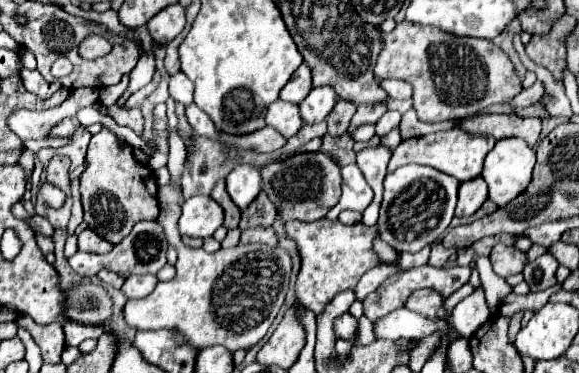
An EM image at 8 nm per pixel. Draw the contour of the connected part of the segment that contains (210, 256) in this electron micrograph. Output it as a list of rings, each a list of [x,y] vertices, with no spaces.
[[[177,133],[169,135],[169,163],[167,169],[171,173],[171,183],[165,187],[159,187],[159,207],[161,213],[157,217],[157,223],[165,229],[167,241],[175,247],[177,251],[177,275],[167,281],[167,283],[157,283],[155,291],[143,299],[131,299],[127,301],[123,315],[125,315],[125,323],[137,331],[143,329],[173,329],[179,331],[185,341],[189,341],[189,345],[193,345],[193,349],[203,349],[203,347],[211,347],[211,345],[223,345],[229,351],[237,351],[237,349],[249,349],[253,347],[259,339],[265,337],[267,329],[271,327],[275,315],[279,313],[283,301],[285,301],[285,293],[289,287],[289,277],[291,277],[291,257],[285,249],[281,247],[265,247],[265,245],[237,245],[233,249],[219,249],[215,253],[207,253],[203,249],[193,249],[193,247],[185,247],[181,241],[181,235],[177,233],[175,221],[181,215],[181,169],[185,165],[185,145],[181,141],[181,137]]]

